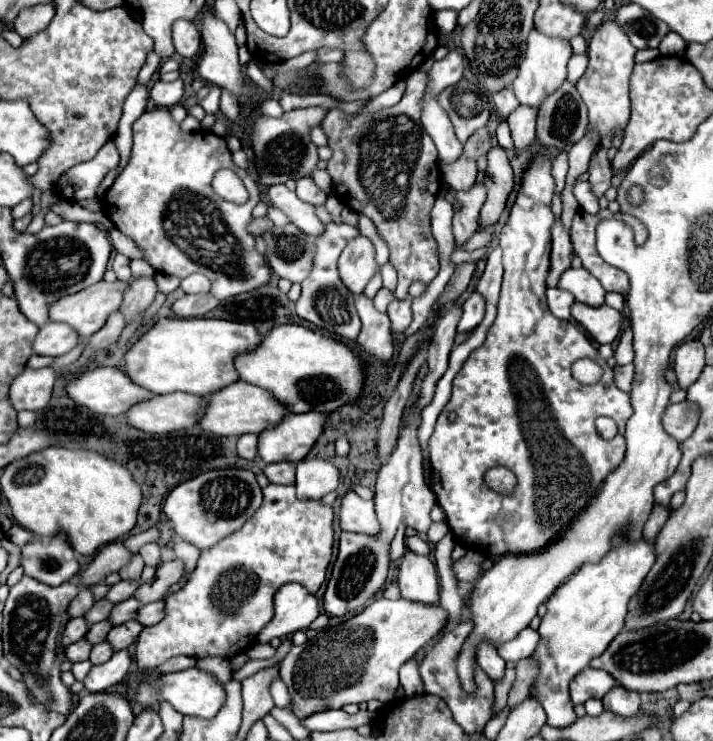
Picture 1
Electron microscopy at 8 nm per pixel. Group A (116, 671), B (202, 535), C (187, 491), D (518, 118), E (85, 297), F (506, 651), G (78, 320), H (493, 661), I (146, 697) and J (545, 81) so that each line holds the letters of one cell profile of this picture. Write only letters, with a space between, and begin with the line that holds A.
A
B C
D
E G
F
H
I
J

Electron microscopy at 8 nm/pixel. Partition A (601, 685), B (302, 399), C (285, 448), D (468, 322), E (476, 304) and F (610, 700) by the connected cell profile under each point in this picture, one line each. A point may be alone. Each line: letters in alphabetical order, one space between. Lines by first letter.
A
B
C
D E
F

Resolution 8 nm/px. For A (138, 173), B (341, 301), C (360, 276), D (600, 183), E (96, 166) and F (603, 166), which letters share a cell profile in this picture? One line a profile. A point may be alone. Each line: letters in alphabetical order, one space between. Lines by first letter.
A
B
C
D F
E

